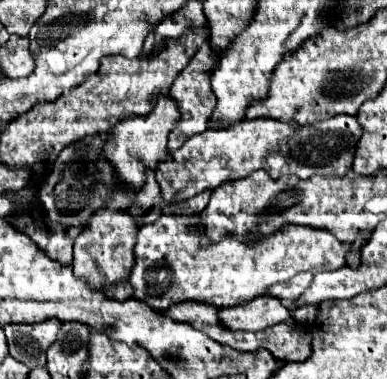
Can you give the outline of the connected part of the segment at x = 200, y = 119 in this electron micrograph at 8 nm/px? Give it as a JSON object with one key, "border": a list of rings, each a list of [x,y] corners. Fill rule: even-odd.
{"border":[[[208,40],[208,42],[204,42],[204,46],[200,46],[198,54],[188,62],[188,66],[180,72],[180,76],[176,76],[176,80],[170,88],[170,96],[178,102],[182,118],[170,134],[170,140],[168,140],[170,152],[178,150],[188,138],[192,138],[194,134],[200,134],[208,128],[208,118],[212,116],[212,110],[216,106],[216,96],[212,94],[212,86],[208,86],[208,82],[210,82],[210,72],[216,62],[218,62],[218,52],[210,46],[210,40]]]}

